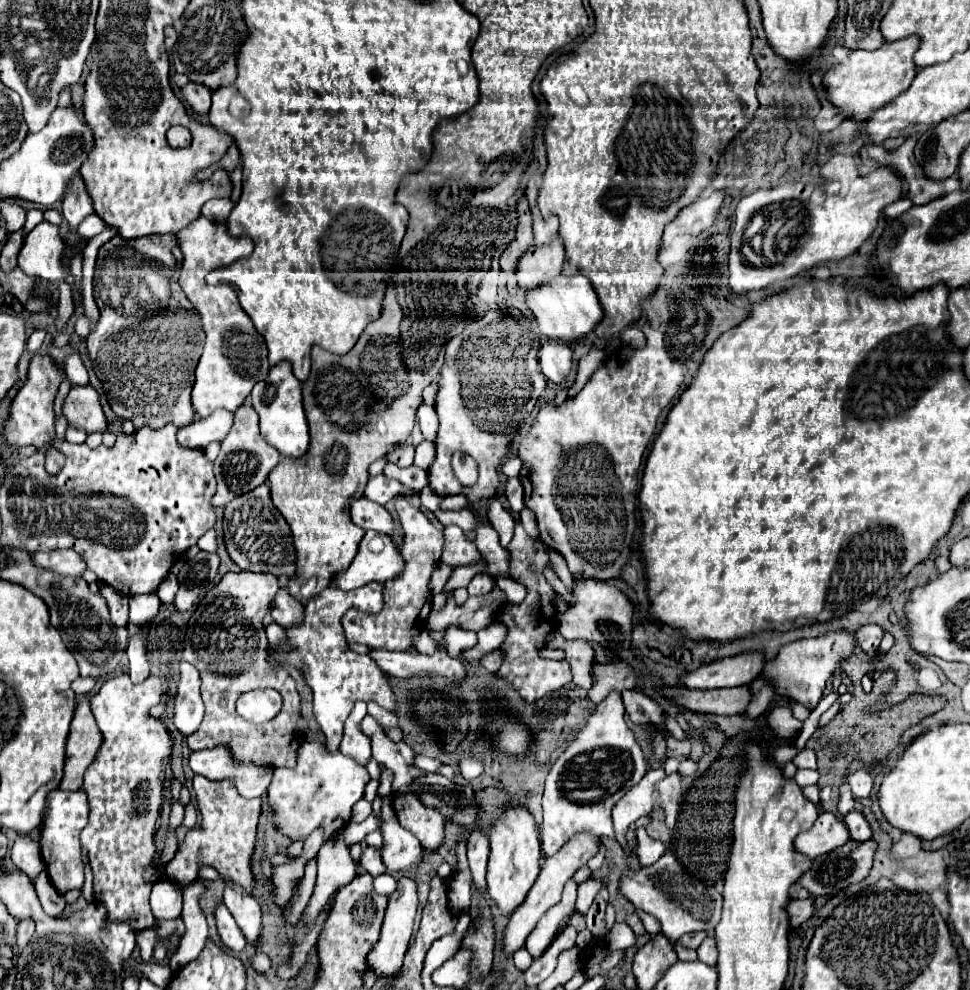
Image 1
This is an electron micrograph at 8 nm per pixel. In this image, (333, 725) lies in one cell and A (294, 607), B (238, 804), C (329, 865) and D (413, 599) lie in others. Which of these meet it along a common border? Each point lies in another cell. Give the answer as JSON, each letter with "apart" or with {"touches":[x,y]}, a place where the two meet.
{"A":{"touches":[300,622]},"B":"apart","C":"apart","D":{"touches":[361,611]}}

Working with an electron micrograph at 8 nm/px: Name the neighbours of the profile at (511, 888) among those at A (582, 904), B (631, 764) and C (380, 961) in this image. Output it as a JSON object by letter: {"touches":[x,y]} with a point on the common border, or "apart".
{"A":"apart","B":{"touches":[540,843]},"C":"apart"}

